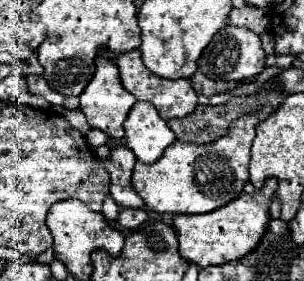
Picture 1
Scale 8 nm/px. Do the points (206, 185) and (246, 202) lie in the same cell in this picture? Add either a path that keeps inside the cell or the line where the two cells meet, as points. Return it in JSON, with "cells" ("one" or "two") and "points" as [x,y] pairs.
{"cells":"two","points":[[175,214],[208,213],[209,211],[219,209],[220,206],[232,201],[232,198],[237,197],[240,192],[244,191]]}

